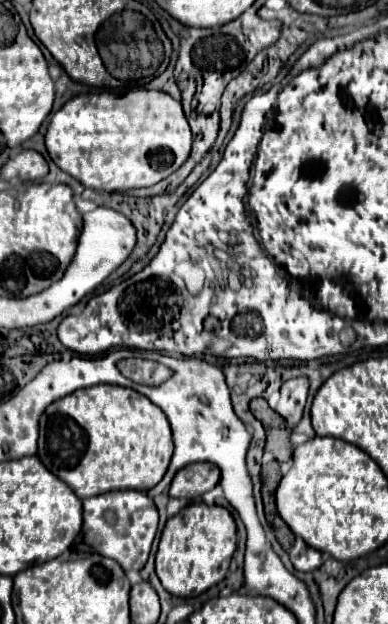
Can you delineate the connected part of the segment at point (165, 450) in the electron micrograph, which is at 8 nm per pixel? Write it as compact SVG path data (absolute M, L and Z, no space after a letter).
M99 384L77 390L57 402L53 402L39 420L39 458L49 472L69 484L77 498L85 500L101 492L133 488L151 490L167 472L173 456L171 426L159 406L153 406L143 394L113 384Z

